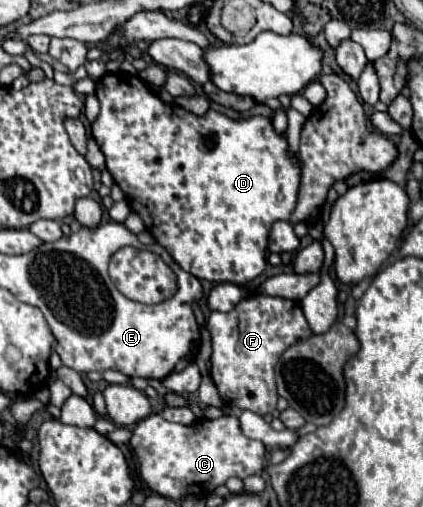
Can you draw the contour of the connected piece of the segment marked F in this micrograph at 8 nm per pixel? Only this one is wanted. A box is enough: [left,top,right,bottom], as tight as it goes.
[207,295,313,415]

